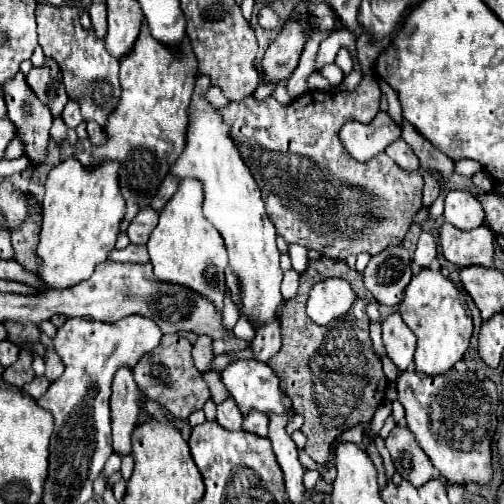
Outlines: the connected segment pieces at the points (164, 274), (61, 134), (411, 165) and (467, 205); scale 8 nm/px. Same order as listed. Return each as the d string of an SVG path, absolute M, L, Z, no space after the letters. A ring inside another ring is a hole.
M182 179L178 183L178 191L160 211L158 225L154 227L148 241L148 253L156 279L186 285L208 297L216 305L216 309L222 311L226 291L224 269L228 267L228 253L218 229L208 223L208 219L204 219L202 205L204 183L200 183L198 179Z
M61 116L54 119L54 125L52 125L52 129L50 129L50 137L54 137L58 145L66 139L66 125L64 125Z
M398 139L386 147L386 153L404 169L404 171L420 171L420 161L406 141Z
M456 189L444 199L444 219L458 229L476 229L484 223L484 209L472 193Z

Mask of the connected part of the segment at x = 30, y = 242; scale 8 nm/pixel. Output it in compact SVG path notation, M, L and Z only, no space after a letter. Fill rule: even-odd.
M36 213L30 215L30 219L22 225L20 231L12 233L12 247L14 247L14 261L18 261L26 271L34 271L40 267L40 261L36 259L36 243L40 233L40 219Z

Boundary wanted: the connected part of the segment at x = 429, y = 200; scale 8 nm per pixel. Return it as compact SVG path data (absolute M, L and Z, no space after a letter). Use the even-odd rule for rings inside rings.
M424 171L422 177L424 177L424 193L422 193L424 205L432 205L434 199L440 195L440 183L430 171Z

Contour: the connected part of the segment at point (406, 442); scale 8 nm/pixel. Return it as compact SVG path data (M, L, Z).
M396 425L386 437L386 447L402 479L410 481L416 487L432 479L434 467L428 463L428 455L424 455L422 447L416 443L416 439L412 439L412 433L406 427Z

